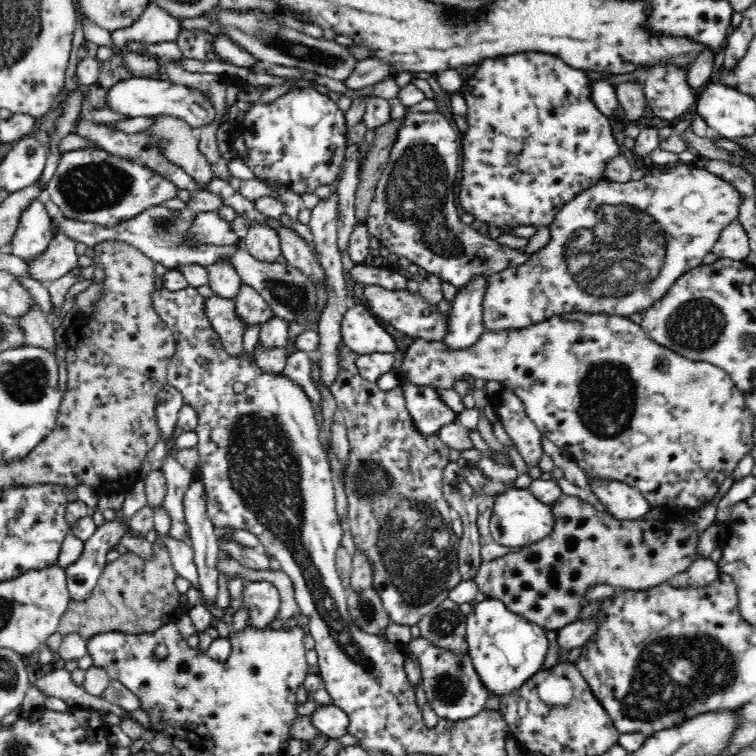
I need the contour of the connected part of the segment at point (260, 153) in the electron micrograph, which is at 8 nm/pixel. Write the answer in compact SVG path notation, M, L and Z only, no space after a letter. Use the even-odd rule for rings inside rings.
M294 87L272 104L254 104L242 122L233 124L232 134L243 135L249 148L244 163L254 171L255 178L264 183L278 181L301 195L304 192L313 193L318 186L334 185L337 182L344 162L344 151L350 141L347 130L345 112L340 110L331 94L322 89Z

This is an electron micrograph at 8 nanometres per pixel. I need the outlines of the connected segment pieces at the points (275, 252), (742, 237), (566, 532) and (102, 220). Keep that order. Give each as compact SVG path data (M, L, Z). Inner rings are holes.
M254 224L252 228L248 228L244 246L250 256L258 262L274 264L278 262L281 255L280 241L276 231L261 224L258 226Z
M737 220L726 226L712 249L718 259L730 258L738 261L744 260L750 251L748 237L746 237L746 233L743 232L743 228Z
M560 493L558 500L550 502L548 509L554 517L549 535L539 541L525 544L497 557L483 562L478 574L472 578L478 587L479 598L499 600L514 614L522 615L526 620L536 623L545 631L555 630L569 625L580 616L585 594L596 586L611 586L616 590L642 591L667 583L674 575L684 572L698 559L696 539L700 536L689 524L675 520L619 520L612 514L596 510L592 504L584 502L576 495Z
M92 147L61 152L56 172L47 180L45 188L47 200L58 206L61 216L96 223L104 228L136 218L151 206L174 198L178 190L175 184L153 170Z

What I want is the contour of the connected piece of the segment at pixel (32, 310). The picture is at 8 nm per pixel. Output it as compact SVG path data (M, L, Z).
M32 300L28 310L15 319L18 328L22 331L24 344L42 346L55 352L55 329L48 323L48 314L36 301Z

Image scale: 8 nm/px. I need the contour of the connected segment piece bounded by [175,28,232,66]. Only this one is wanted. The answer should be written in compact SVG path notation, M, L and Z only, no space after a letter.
M202 28L200 30L182 29L175 42L184 58L192 58L198 62L222 62L232 66L230 61L226 61L214 51L215 38L215 35Z

